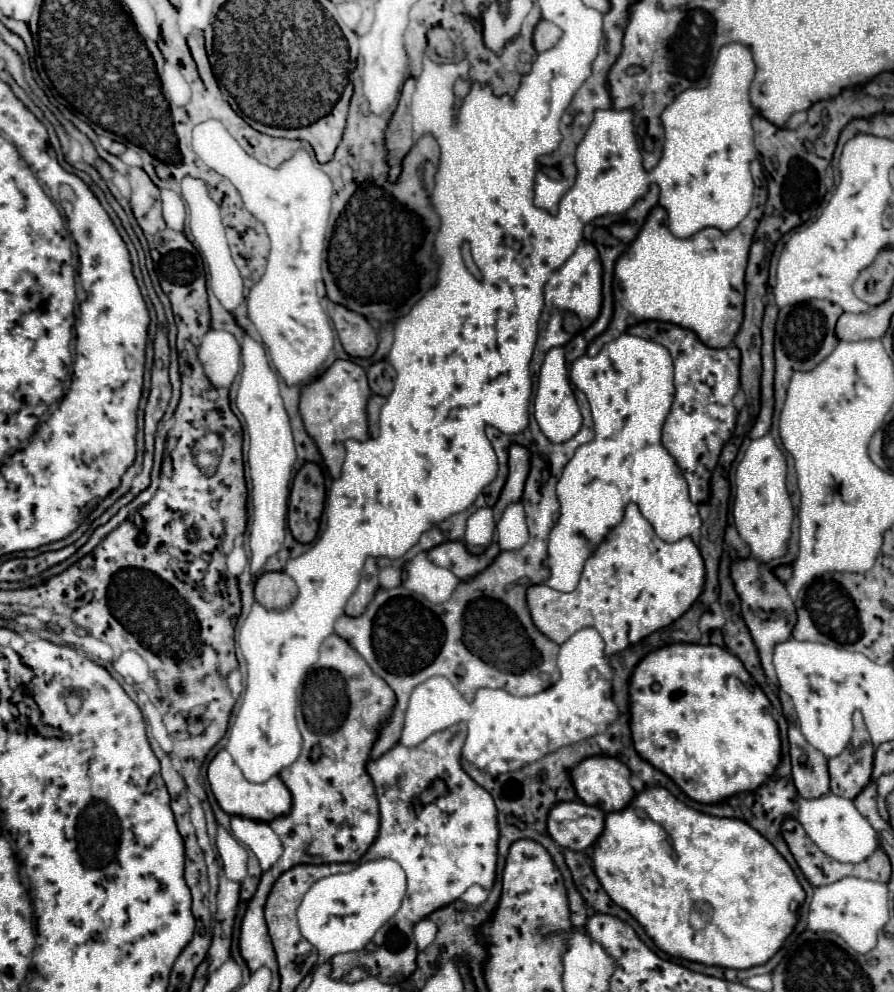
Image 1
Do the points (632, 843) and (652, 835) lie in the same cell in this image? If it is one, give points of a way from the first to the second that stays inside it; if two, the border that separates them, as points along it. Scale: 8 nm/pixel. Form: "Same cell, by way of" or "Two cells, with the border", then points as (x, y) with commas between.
Same cell, by way of (635, 835)

